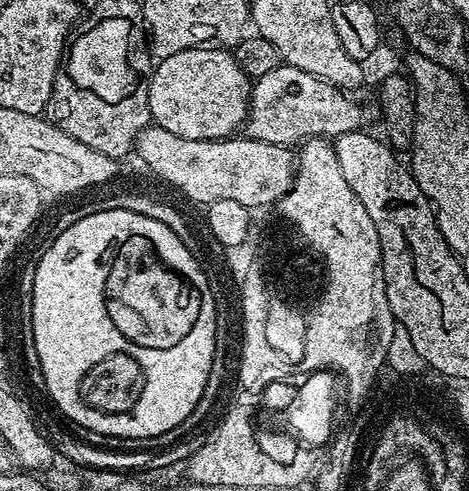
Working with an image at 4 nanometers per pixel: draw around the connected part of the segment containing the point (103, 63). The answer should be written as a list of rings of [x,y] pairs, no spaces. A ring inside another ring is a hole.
[[[87,16],[79,22],[79,31],[69,42],[72,46],[70,69],[76,81],[84,87],[94,89],[106,99],[118,99],[128,89],[128,67],[126,67],[126,49],[137,40],[141,34],[142,25],[134,21],[118,21],[118,17],[106,17],[106,21],[94,21]]]

